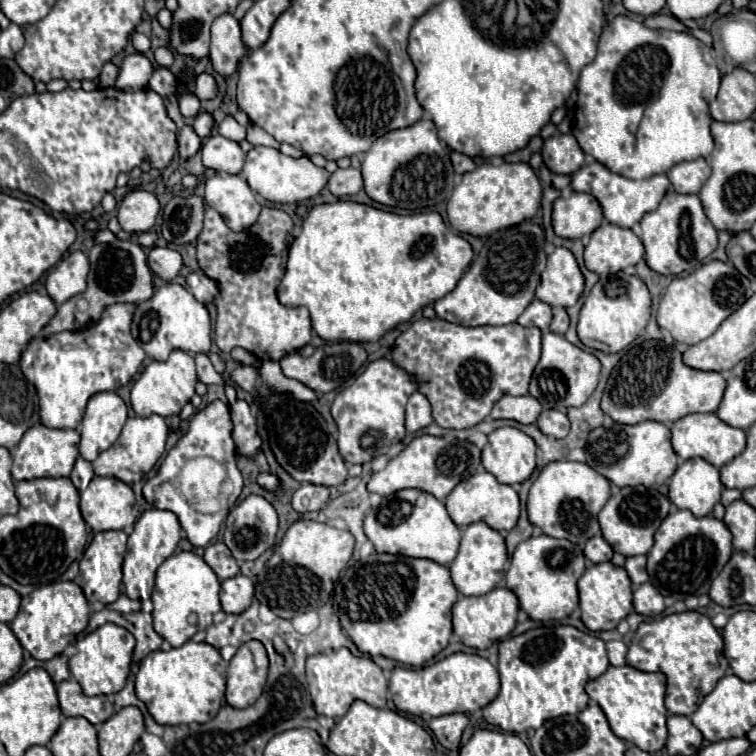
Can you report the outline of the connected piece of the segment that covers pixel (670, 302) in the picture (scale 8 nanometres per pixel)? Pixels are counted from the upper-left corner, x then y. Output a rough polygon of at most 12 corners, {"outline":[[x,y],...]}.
{"outline":[[729,262],[673,278],[657,322],[677,342],[709,338],[753,290]]}

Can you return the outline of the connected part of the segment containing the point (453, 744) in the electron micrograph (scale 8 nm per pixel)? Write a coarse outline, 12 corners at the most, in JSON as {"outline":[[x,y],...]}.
{"outline":[[447,714],[429,720],[435,738],[457,750],[469,724],[465,714]]}

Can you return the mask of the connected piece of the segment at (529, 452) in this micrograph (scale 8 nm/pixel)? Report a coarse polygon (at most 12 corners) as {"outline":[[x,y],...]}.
{"outline":[[513,426],[489,434],[481,460],[503,484],[535,470],[537,446]]}

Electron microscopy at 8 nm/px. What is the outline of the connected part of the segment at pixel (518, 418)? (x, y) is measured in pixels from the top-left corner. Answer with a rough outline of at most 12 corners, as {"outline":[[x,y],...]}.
{"outline":[[505,394],[491,418],[533,424],[541,404],[533,396]]}

